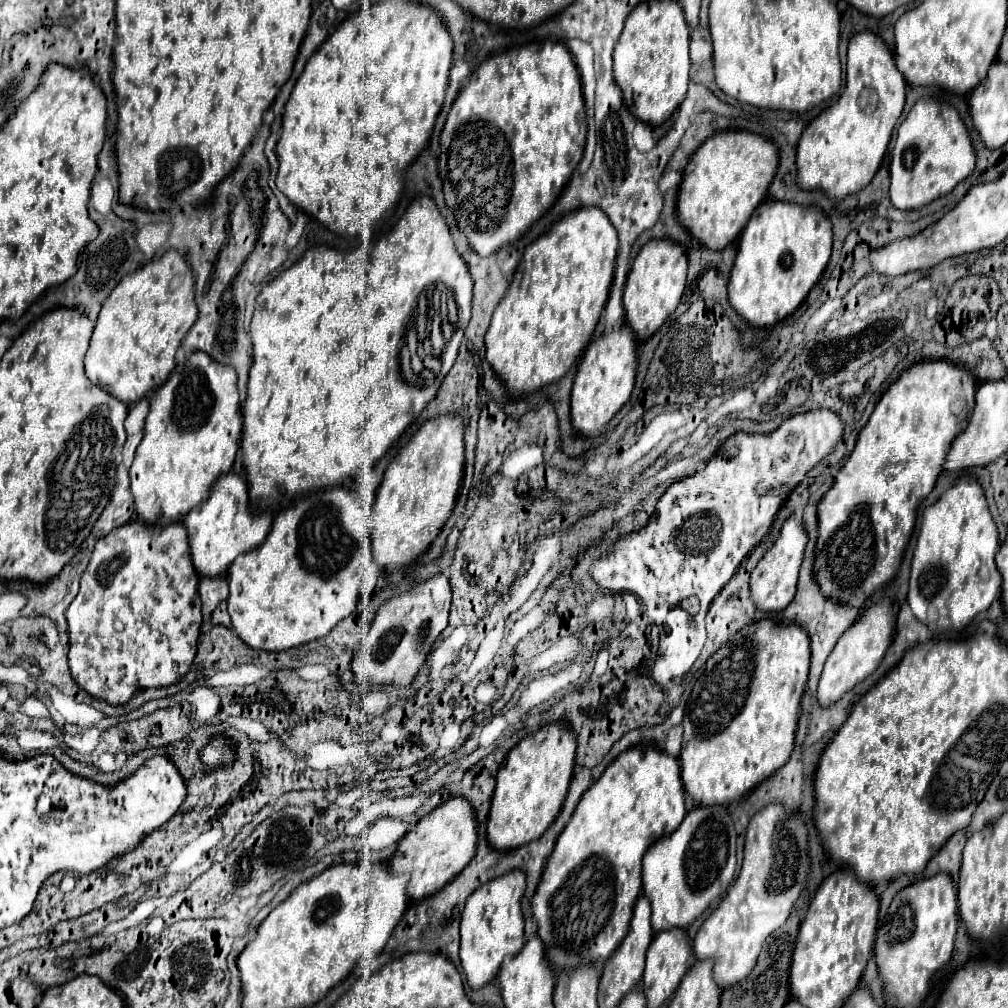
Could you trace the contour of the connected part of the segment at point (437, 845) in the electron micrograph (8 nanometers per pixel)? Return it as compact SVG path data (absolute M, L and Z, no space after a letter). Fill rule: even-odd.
M447 799L435 811L425 815L407 835L399 841L395 855L389 861L393 873L409 873L407 895L413 901L421 901L445 887L453 875L461 873L461 867L473 859L477 847L477 823L473 809L465 799Z

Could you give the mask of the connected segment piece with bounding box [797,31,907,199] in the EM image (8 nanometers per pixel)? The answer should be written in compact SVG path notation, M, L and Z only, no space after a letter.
M861 31L849 41L847 85L839 101L813 119L797 145L797 181L801 189L821 189L831 199L845 199L867 187L887 151L893 127L905 105L907 83L897 71L885 41Z

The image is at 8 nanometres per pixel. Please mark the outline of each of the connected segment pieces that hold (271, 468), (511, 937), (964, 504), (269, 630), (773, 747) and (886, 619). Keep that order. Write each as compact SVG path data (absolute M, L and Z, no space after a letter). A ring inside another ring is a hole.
M417 197L391 233L379 241L365 243L347 253L329 247L309 249L303 259L263 287L251 321L255 363L249 371L241 441L249 499L255 509L269 507L279 495L293 497L321 487L335 487L335 483L359 471L371 471L393 441L401 437L411 421L435 397L455 361L441 361L443 367L439 373L431 369L431 373L421 371L417 375L411 363L403 363L403 369L399 365L405 327L419 303L419 295L427 291L431 291L429 295L437 301L441 321L453 327L453 337L445 345L449 351L451 345L461 343L463 331L471 319L473 279L465 261L453 247L449 227L445 227L441 213L429 197ZM425 377L435 377L431 389L411 387L417 379L421 379L421 387L429 387Z
M511 871L483 883L467 899L461 919L461 965L471 989L481 989L497 977L499 965L507 955L517 955L525 943L521 897L525 891L525 873Z
M961 477L923 513L907 597L913 615L931 629L967 627L975 615L987 611L999 595L1003 579L995 567L997 549L999 533L991 519L983 489L977 479Z
M331 489L321 495L307 495L291 509L275 517L273 529L265 543L249 553L239 555L227 571L229 579L229 615L237 635L253 649L285 651L313 639L325 637L341 619L349 617L359 603L359 557L357 541L367 533L367 511L363 513L361 497L355 491Z
M769 619L739 631L707 659L705 671L697 677L687 701L683 719L683 749L679 755L685 791L697 805L711 807L739 801L745 793L789 761L801 709L801 695L809 675L809 659L811 649L805 629L795 623L777 625Z
M875 603L869 607L869 611L857 619L837 641L835 649L825 661L823 675L819 679L819 691L817 691L817 701L821 707L829 707L837 703L847 691L851 691L857 683L861 683L865 677L869 677L877 665L881 663L891 639L893 639L893 605L891 603Z

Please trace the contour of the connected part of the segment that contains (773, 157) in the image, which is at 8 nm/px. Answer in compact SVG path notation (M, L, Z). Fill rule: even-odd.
M719 131L711 135L707 141L699 145L699 149L693 153L691 161L687 163L683 171L683 181L679 187L679 199L677 199L677 217L681 225L697 237L703 245L709 249L723 249L731 243L735 243L745 229L745 223L749 221L749 215L755 211L757 203L763 201L775 173L779 167L779 151L773 141L749 133L749 131Z

